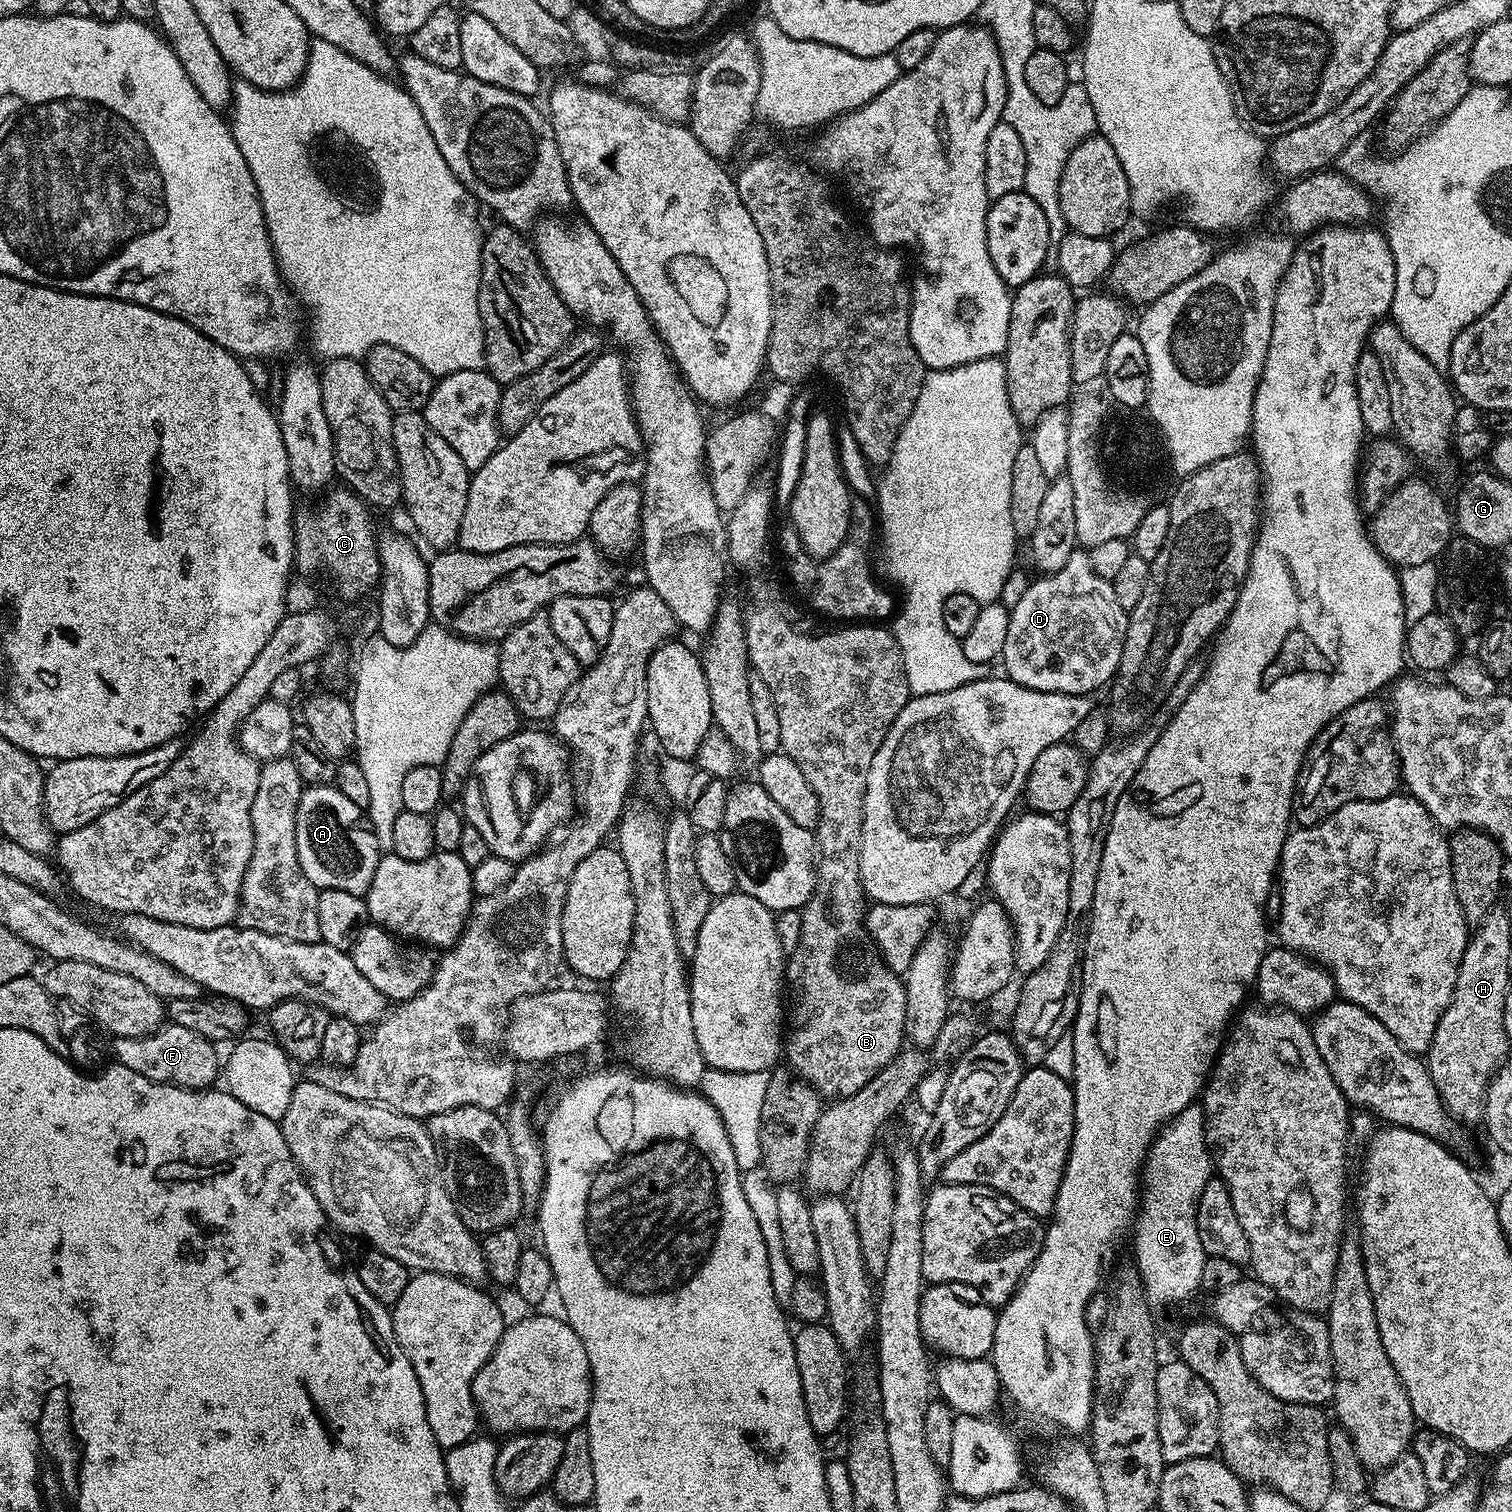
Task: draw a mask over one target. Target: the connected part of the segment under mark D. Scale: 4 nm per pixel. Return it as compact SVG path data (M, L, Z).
M1077 550L1070 554L1070 558L1066 558L1066 566L1062 566L1062 570L1050 572L1039 577L1020 597L1013 603L1010 608L1010 627L1006 630L1006 646L1002 657L1002 665L1004 664L1003 675L1007 679L1013 680L1016 684L1021 684L1027 688L1034 690L1042 690L1043 692L1057 692L1058 694L1089 694L1095 693L1095 688L1100 688L1109 683L1116 675L1116 667L1120 664L1122 658L1122 646L1126 642L1126 630L1128 629L1128 612L1120 603L1114 594L1114 586L1111 580L1102 578L1102 574L1098 574L1098 570L1094 570L1094 566L1090 562L1088 552Z

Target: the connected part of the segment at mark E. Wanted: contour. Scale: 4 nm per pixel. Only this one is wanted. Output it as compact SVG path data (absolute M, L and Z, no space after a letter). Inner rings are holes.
M1193 1102L1186 1110L1161 1127L1148 1149L1142 1169L1142 1191L1138 1196L1138 1211L1134 1221L1136 1232L1136 1261L1134 1267L1140 1274L1140 1282L1144 1285L1144 1298L1153 1313L1160 1314L1171 1304L1179 1300L1188 1300L1192 1292L1201 1291L1200 1279L1206 1253L1202 1246L1202 1238L1198 1238L1198 1198L1202 1198L1202 1190L1206 1190L1206 1182L1213 1179L1214 1160L1210 1155L1208 1134L1204 1130L1203 1103Z

